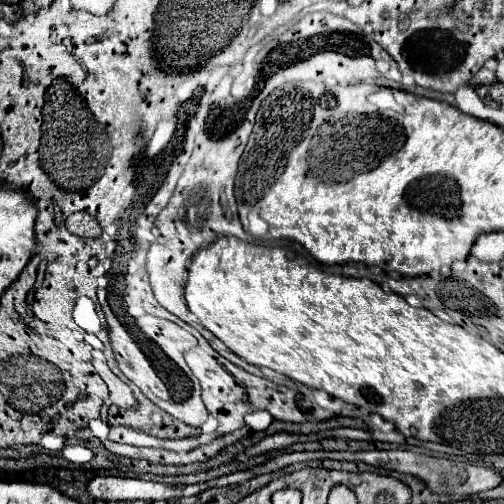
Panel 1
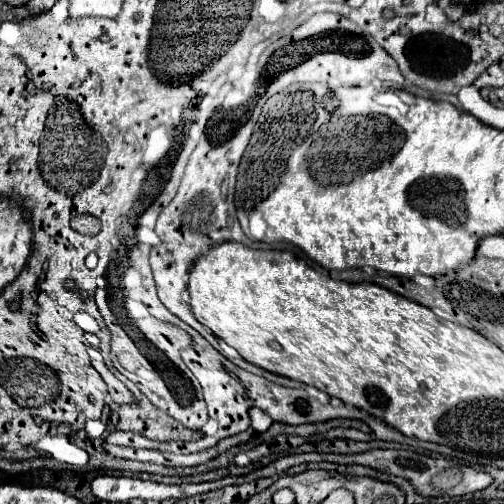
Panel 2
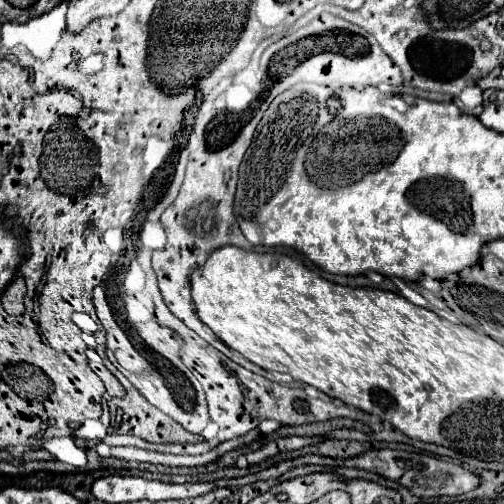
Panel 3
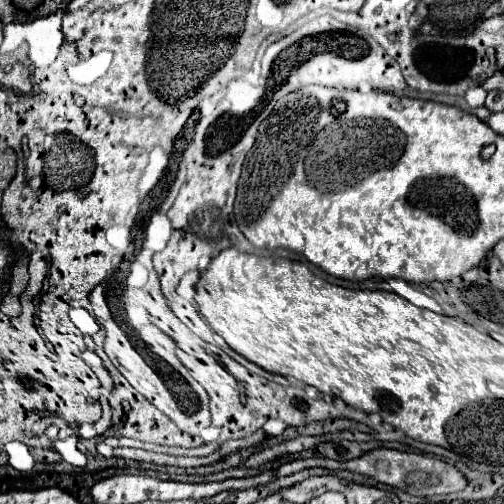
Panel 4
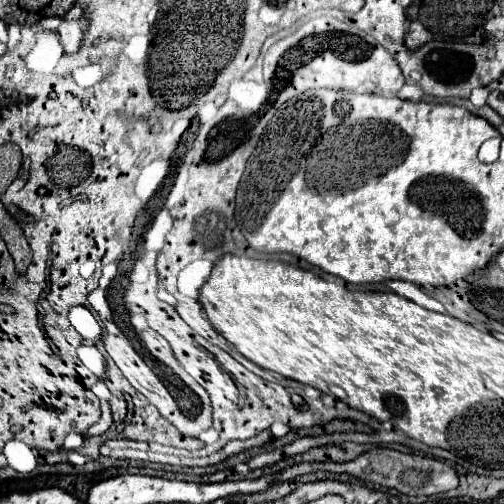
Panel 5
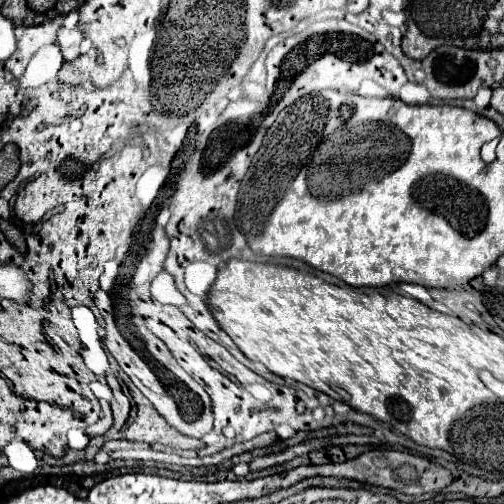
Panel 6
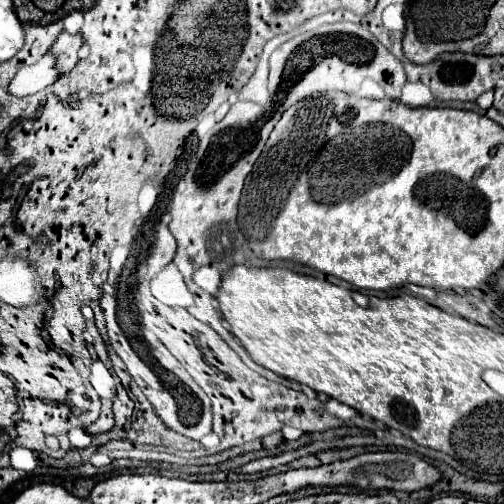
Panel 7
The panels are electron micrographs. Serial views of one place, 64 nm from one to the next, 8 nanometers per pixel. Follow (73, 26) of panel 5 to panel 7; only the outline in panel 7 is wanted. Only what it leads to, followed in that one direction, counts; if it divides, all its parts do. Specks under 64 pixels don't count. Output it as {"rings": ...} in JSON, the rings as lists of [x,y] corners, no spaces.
{"rings":[[[66,32],[58,34],[58,38],[54,40],[54,44],[50,48],[54,58],[56,58],[54,66],[56,66],[58,74],[66,74],[76,66],[80,46],[82,46],[82,38],[80,36],[70,36]]]}

